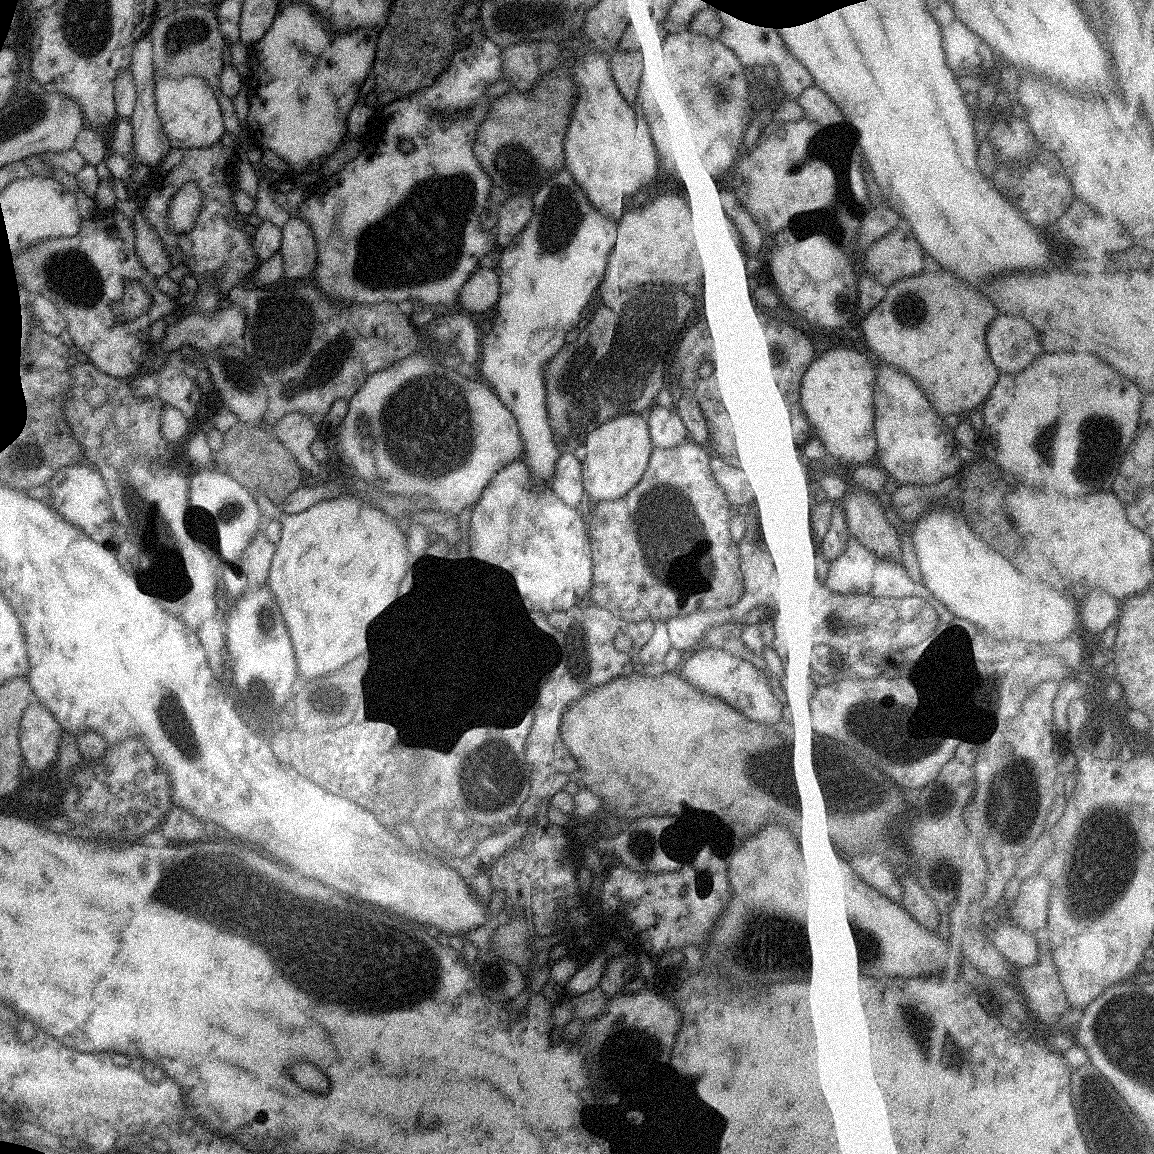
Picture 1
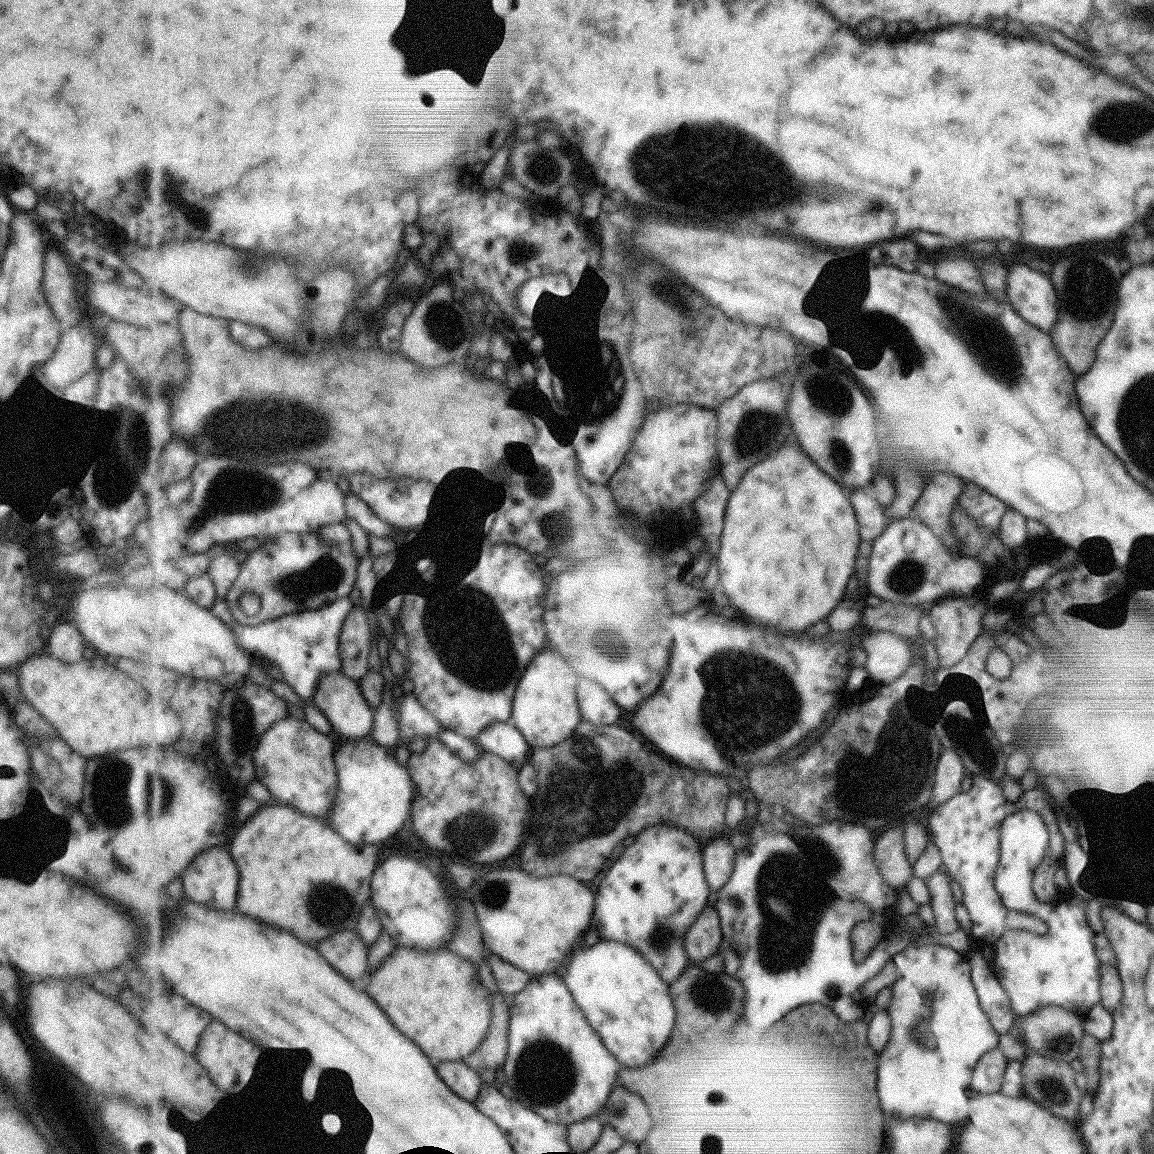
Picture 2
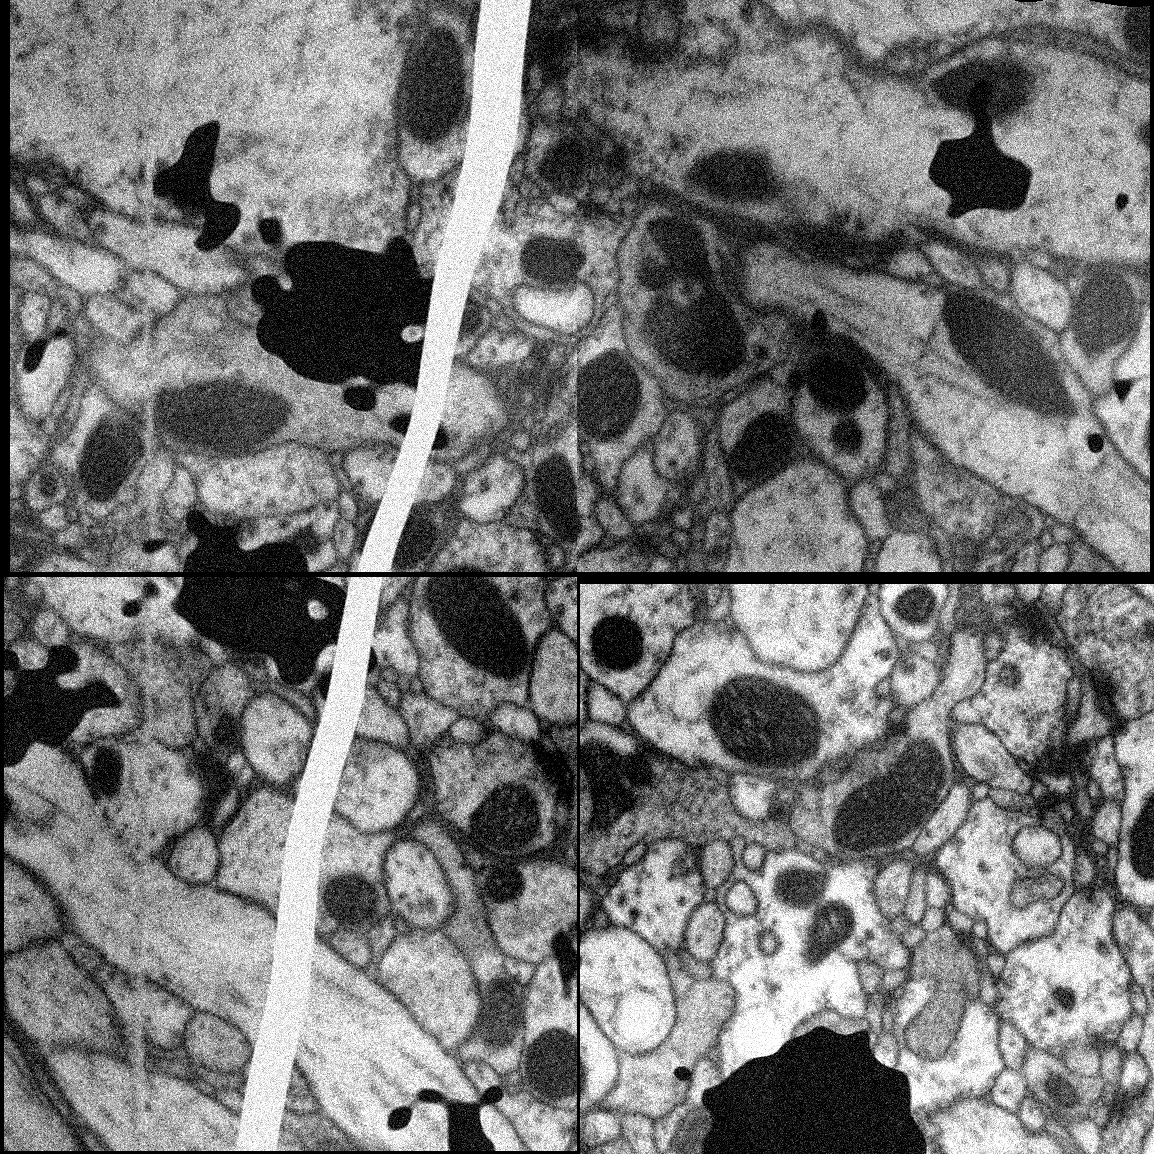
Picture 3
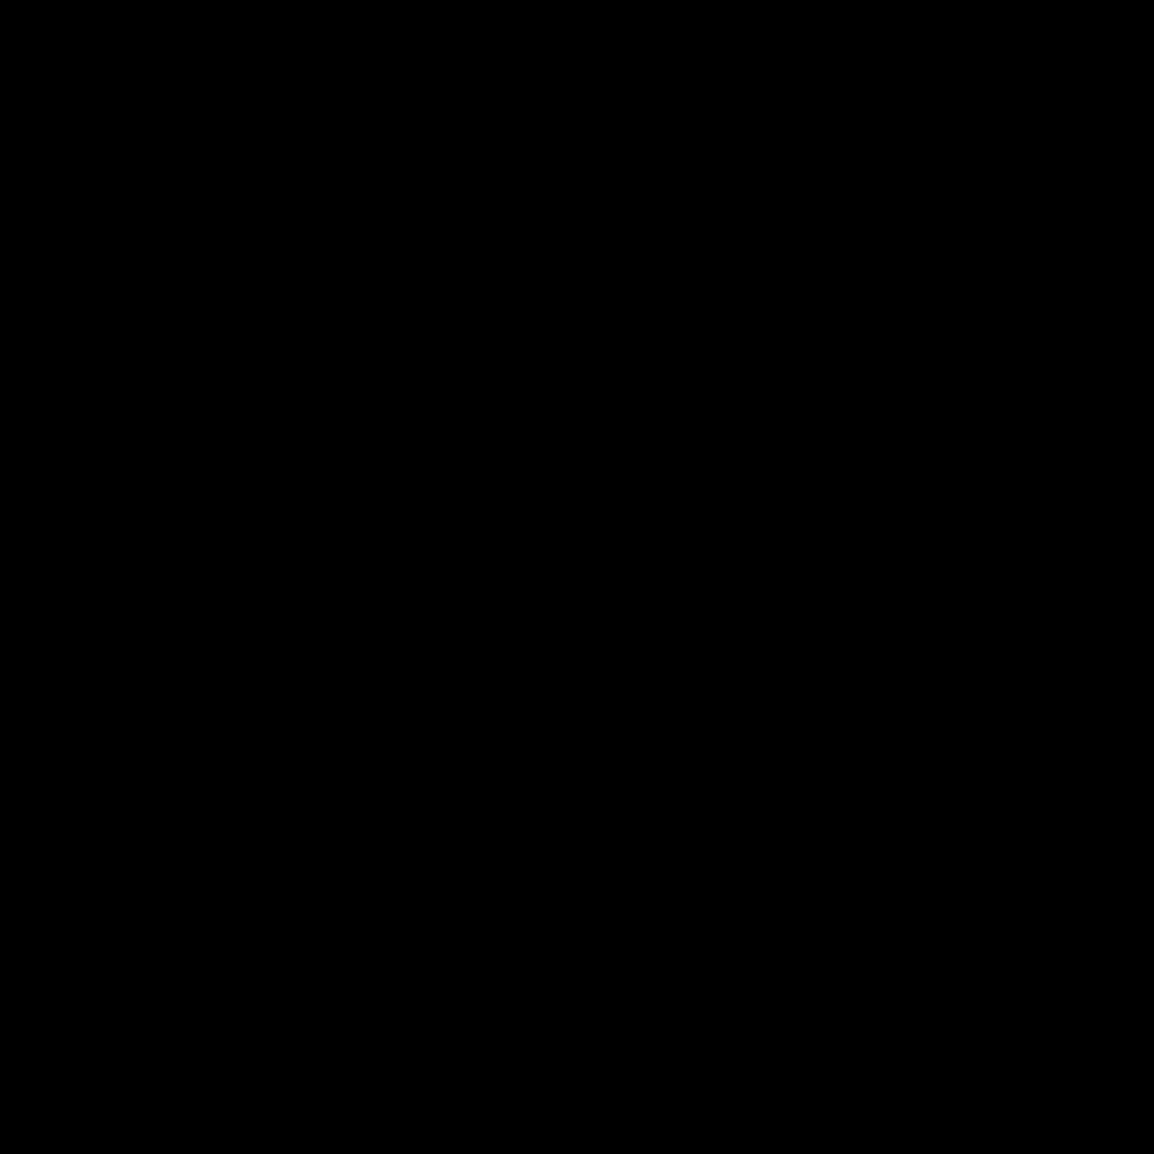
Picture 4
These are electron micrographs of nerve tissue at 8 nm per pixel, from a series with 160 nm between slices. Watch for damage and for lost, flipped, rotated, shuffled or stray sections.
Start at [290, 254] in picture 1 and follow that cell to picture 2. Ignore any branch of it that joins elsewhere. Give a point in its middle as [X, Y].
[892, 855]

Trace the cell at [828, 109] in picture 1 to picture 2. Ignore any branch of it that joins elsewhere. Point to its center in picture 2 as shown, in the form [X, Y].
[464, 1081]

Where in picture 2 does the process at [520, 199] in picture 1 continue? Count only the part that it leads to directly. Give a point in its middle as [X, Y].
[705, 939]

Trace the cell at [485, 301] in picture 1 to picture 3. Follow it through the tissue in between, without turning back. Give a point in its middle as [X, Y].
[717, 860]

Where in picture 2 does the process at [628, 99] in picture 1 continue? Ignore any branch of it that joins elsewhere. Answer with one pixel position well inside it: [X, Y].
[628, 1112]

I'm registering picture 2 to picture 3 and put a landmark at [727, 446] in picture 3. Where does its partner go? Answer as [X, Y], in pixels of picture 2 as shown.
[713, 440]

